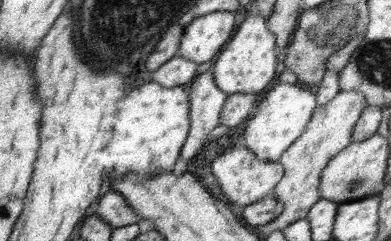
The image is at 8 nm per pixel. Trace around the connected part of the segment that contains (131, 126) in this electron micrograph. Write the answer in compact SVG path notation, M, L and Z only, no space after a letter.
M148 82L134 88L124 96L116 110L118 126L112 132L114 142L110 142L112 158L116 158L116 174L132 174L141 177L154 176L162 172L172 172L180 148L189 134L189 97L186 87L163 88L157 82Z

